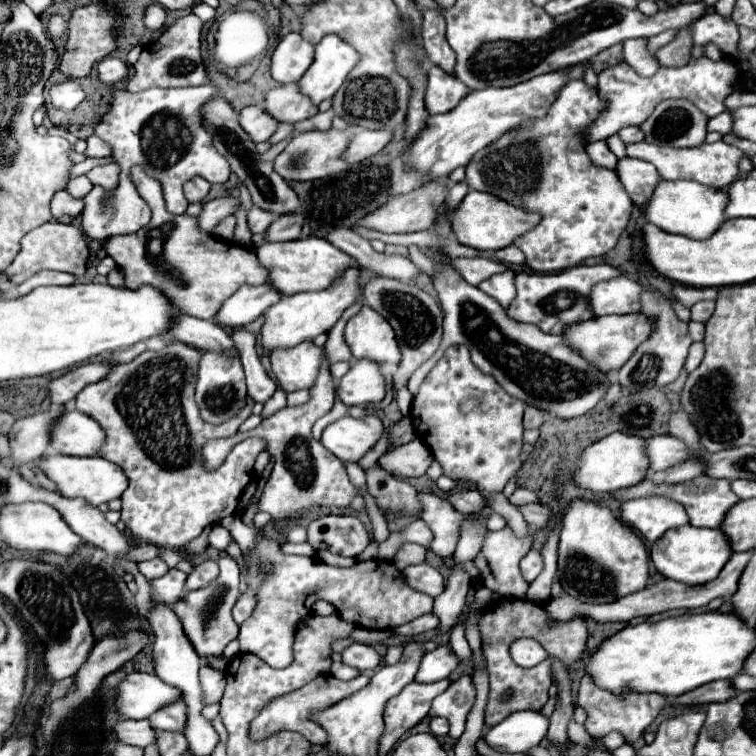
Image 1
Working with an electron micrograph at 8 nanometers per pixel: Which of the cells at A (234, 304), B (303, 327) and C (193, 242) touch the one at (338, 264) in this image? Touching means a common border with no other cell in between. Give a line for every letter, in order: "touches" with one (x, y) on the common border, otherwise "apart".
A: touches (274, 288)
B: touches (323, 288)
C: touches (261, 264)

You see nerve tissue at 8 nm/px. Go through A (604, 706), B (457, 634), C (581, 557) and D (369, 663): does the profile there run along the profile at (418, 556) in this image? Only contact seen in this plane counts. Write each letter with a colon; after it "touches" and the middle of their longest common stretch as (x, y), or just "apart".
A: apart
B: apart
C: apart
D: apart

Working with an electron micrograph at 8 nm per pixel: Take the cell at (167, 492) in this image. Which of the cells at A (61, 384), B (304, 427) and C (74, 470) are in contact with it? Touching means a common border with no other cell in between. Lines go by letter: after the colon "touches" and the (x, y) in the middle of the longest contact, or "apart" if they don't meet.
A: touches (91, 384)
B: touches (230, 451)
C: touches (120, 468)

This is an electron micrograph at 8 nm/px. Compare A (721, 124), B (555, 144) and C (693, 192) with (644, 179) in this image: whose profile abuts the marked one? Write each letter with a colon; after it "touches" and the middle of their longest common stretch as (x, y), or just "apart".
A: apart
B: touches (622, 187)
C: touches (651, 194)

